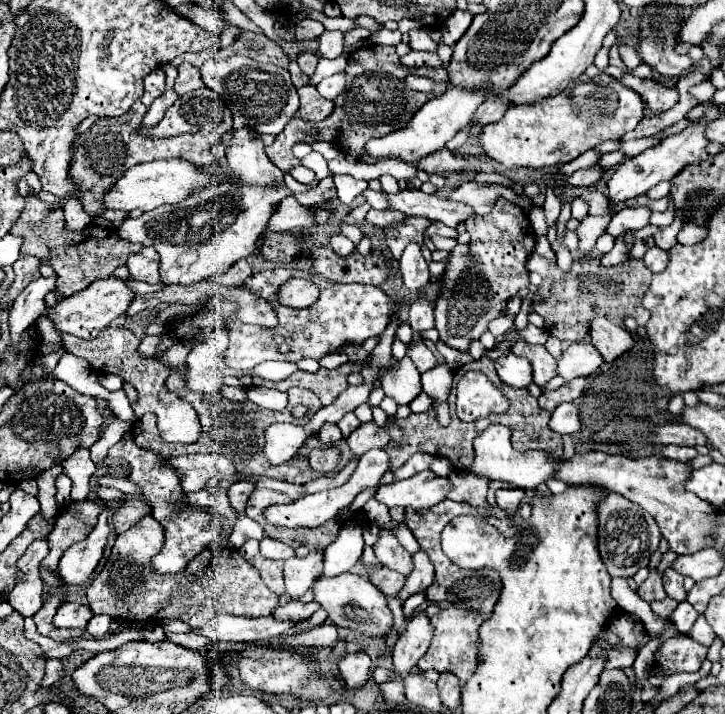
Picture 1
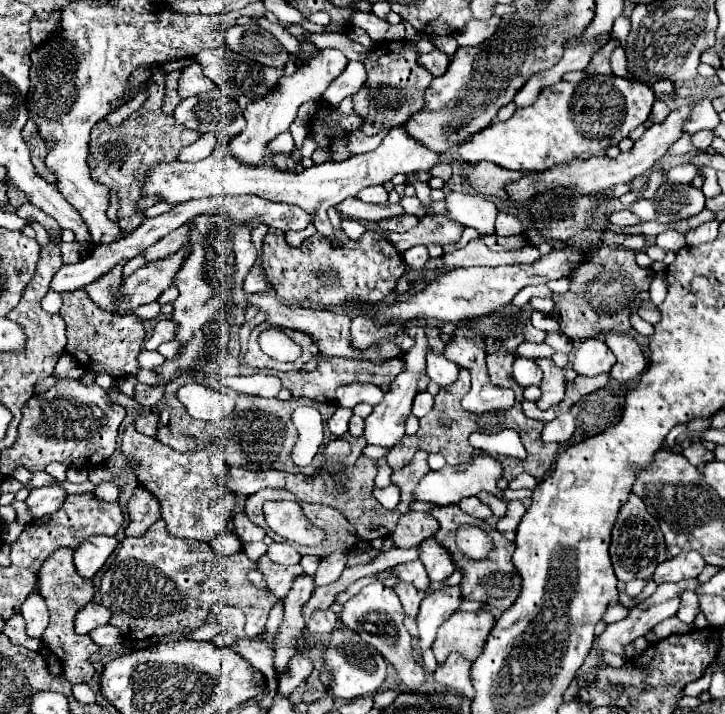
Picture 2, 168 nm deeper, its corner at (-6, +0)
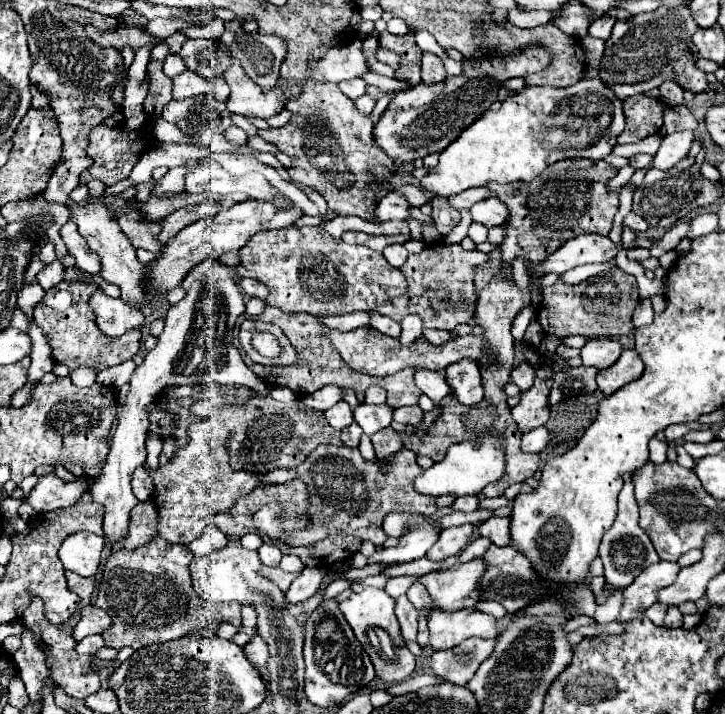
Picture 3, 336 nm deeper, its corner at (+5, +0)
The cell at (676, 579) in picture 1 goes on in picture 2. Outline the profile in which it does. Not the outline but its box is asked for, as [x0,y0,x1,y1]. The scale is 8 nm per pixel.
[676,590,698,624]

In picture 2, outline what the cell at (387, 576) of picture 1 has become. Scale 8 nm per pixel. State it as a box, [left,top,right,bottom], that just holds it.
[392,580,426,618]

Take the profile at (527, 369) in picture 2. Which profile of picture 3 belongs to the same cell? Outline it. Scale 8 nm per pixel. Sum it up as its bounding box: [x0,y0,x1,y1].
[511,364,535,392]

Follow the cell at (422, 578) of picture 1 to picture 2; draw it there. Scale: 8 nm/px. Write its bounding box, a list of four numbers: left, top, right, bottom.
[420,538,454,584]

